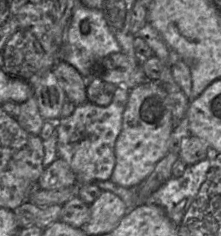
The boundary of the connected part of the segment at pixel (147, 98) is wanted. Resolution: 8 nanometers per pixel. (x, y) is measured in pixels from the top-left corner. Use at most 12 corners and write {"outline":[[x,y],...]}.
{"outline":[[160,82],[129,90],[110,180],[136,188],[169,152]]}

